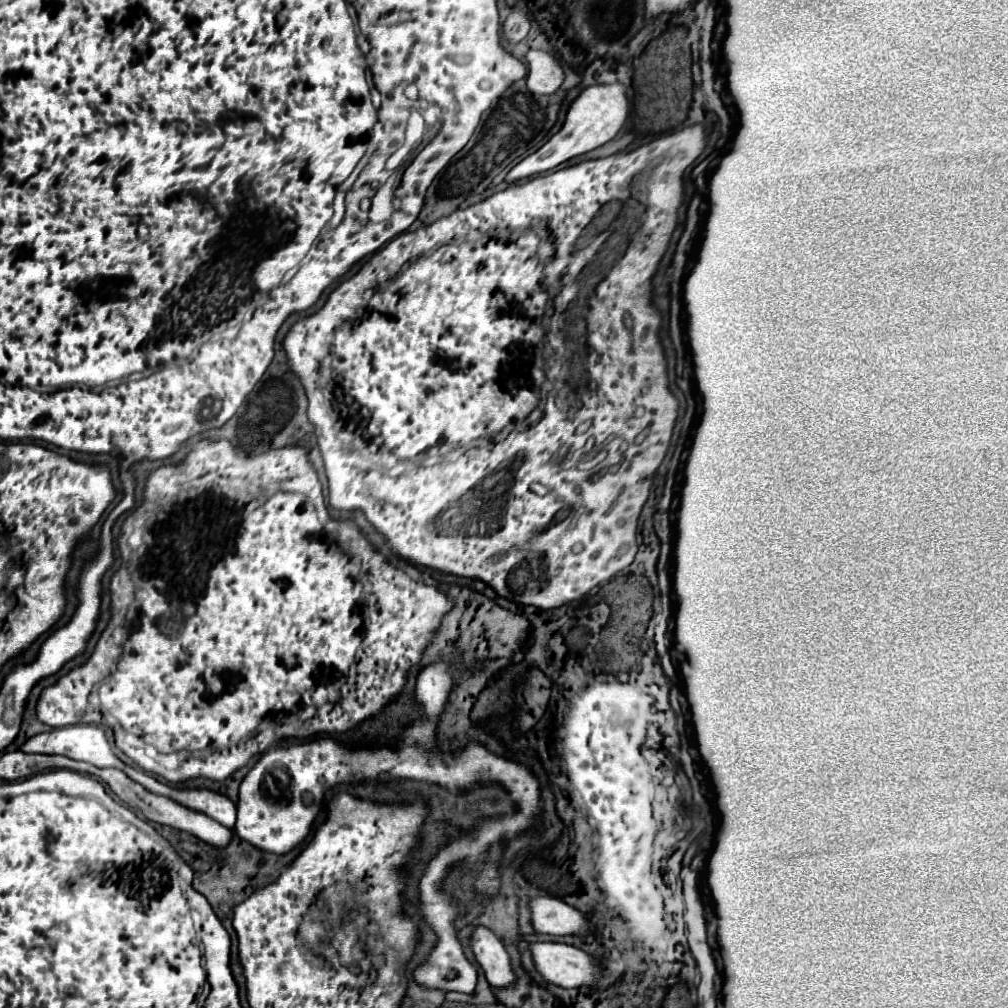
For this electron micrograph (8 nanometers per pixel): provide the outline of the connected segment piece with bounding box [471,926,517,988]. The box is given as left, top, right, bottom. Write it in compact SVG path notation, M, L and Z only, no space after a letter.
M479 926L471 940L473 954L481 968L485 970L485 978L489 980L491 988L513 988L517 976L511 968L511 958L501 944L501 940L487 928Z

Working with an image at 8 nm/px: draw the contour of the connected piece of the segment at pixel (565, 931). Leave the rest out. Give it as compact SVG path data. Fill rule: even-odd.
M535 898L531 902L533 928L551 936L587 936L587 916L559 898Z

